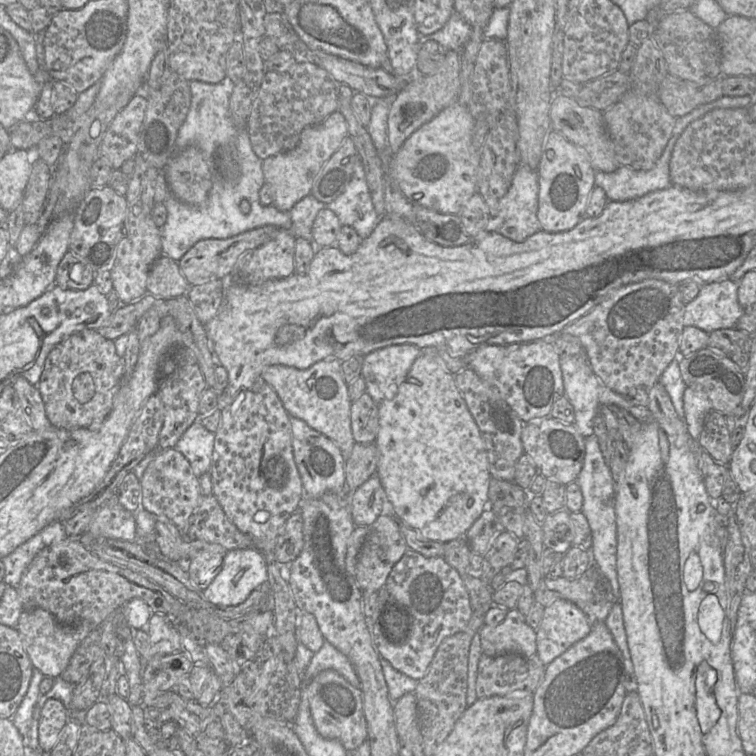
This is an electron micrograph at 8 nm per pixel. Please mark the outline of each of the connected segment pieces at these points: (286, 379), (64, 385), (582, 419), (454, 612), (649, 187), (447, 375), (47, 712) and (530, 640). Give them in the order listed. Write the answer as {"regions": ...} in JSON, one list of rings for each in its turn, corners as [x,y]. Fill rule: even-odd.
{"regions":[[[[338,359],[321,360],[302,370],[270,365],[263,369],[261,376],[275,390],[289,416],[303,420],[311,428],[330,438],[341,450],[345,462],[356,441],[351,429],[352,401],[341,366],[342,361]]],[[[85,329],[69,335],[52,348],[46,357],[37,388],[53,427],[70,430],[100,424],[111,412],[115,395],[123,381],[124,363],[116,353],[114,341],[106,339],[96,330]]],[[[581,351],[578,355],[560,357],[560,367],[562,371],[564,394],[574,409],[574,422],[578,432],[583,437],[593,435],[593,419],[599,414],[599,408],[602,405],[615,405],[630,414],[632,414],[641,423],[653,420],[652,414],[648,407],[637,406],[631,403],[625,396],[622,396],[609,389],[600,377],[592,370],[589,358],[586,352]]],[[[408,548],[377,592],[376,610],[368,619],[373,647],[379,657],[389,661],[396,670],[419,681],[429,670],[442,641],[465,629],[472,610],[468,591],[456,569],[447,564],[443,557],[425,557]]],[[[722,96],[708,104],[700,105],[692,112],[676,119],[672,135],[653,169],[649,171],[635,170],[628,166],[621,165],[617,170],[611,173],[596,171],[595,172],[595,186],[603,188],[608,198],[608,201],[630,201],[640,198],[650,192],[663,190],[671,185],[670,179],[670,158],[673,148],[686,127],[693,121],[702,118],[706,113],[713,109],[736,109],[747,108],[754,103],[754,96],[732,97]]],[[[438,348],[419,349],[422,352],[396,395],[379,404],[379,429],[375,441],[378,449],[376,474],[399,522],[426,539],[446,543],[464,537],[488,507],[491,476],[484,439],[456,386],[454,375],[446,369],[436,351]]],[[[48,699],[39,718],[38,741],[40,751],[51,751],[67,721],[69,712],[58,699]]],[[[516,608],[508,610],[499,625],[484,625],[479,633],[482,652],[487,656],[514,653],[531,657],[537,652],[536,632]]]]}

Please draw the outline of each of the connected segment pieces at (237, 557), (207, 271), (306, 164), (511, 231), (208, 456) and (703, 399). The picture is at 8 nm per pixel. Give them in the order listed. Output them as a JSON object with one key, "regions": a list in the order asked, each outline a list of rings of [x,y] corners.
{"regions":[[[[233,549],[226,552],[220,572],[202,594],[219,608],[232,607],[266,581],[266,561],[259,550]]],[[[266,225],[227,239],[204,239],[198,241],[178,261],[179,268],[190,286],[199,285],[209,280],[219,279],[226,281],[238,260],[247,251],[267,243],[277,235],[278,231],[279,228]]],[[[335,111],[323,122],[306,127],[300,134],[298,145],[293,150],[262,160],[265,182],[270,185],[273,192],[272,205],[280,211],[289,212],[297,202],[309,195],[320,170],[347,136],[345,118],[340,111]]],[[[519,164],[507,193],[499,203],[499,212],[491,219],[490,231],[523,242],[542,230],[537,217],[538,173]]],[[[197,419],[181,436],[175,449],[189,461],[197,478],[210,472],[215,434]]],[[[687,386],[683,394],[683,404],[688,431],[698,440],[707,415],[713,411],[711,402],[699,386]]]]}

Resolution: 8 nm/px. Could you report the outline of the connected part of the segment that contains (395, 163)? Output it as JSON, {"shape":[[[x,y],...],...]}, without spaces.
{"shape":[[[455,101],[426,124],[419,127],[390,159],[390,175],[399,185],[402,193],[413,204],[440,213],[459,214],[463,205],[477,192],[477,174],[481,154],[472,143],[476,120],[469,110]]]}

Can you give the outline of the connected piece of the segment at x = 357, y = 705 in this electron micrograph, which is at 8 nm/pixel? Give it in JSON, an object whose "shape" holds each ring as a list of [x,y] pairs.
{"shape":[[[336,671],[318,673],[308,685],[308,699],[314,725],[322,737],[338,740],[347,751],[354,751],[368,739],[362,692]]]}

